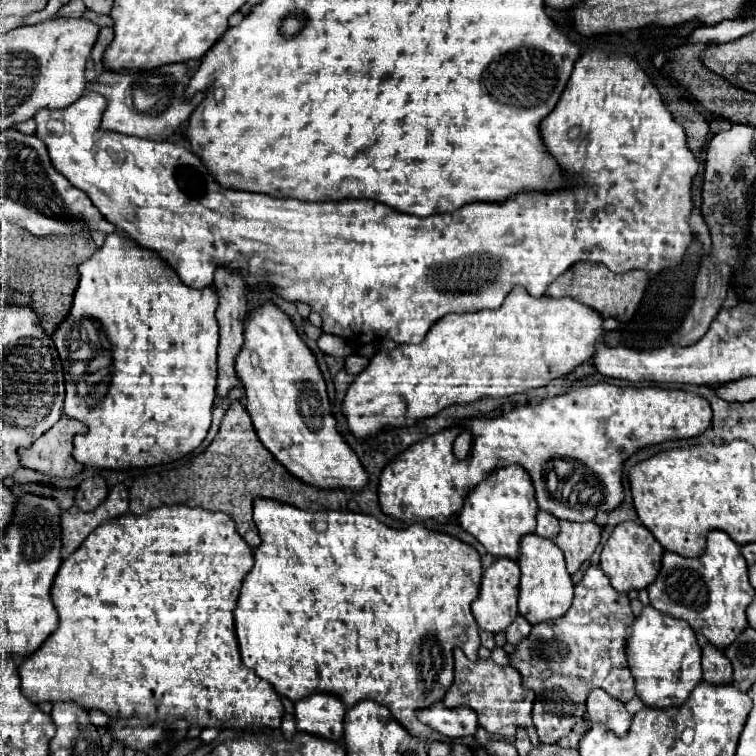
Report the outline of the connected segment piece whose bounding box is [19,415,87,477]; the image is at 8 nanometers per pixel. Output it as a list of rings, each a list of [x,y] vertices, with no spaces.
[[[61,415],[61,419],[31,447],[19,449],[21,465],[57,477],[73,477],[81,473],[83,465],[73,457],[73,437],[77,433],[87,433],[87,425]]]

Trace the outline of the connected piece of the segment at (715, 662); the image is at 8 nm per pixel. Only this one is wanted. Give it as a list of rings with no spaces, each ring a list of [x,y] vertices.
[[[711,643],[703,647],[703,679],[707,683],[729,683],[733,679],[729,659],[721,649]]]

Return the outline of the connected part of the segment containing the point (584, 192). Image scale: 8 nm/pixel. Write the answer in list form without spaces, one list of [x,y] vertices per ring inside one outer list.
[[[591,49],[585,53],[573,67],[571,79],[557,103],[557,107],[541,121],[541,137],[545,139],[545,145],[549,147],[549,153],[569,171],[569,185],[567,189],[561,189],[551,193],[538,193],[537,195],[517,195],[517,199],[509,199],[507,203],[469,203],[453,213],[441,213],[441,215],[431,215],[427,219],[417,219],[405,213],[399,213],[383,203],[371,201],[371,199],[343,199],[343,201],[325,201],[325,203],[309,203],[309,201],[297,201],[297,199],[273,199],[271,195],[263,193],[249,193],[249,191],[239,191],[239,189],[227,189],[213,181],[213,175],[207,171],[207,167],[197,159],[187,147],[179,143],[169,143],[169,141],[145,141],[137,137],[127,137],[121,133],[113,131],[103,131],[101,129],[101,115],[103,109],[107,107],[107,101],[99,93],[87,93],[79,97],[73,105],[65,109],[41,109],[33,119],[37,123],[35,135],[47,145],[49,157],[53,167],[67,177],[67,181],[85,191],[91,203],[101,211],[101,215],[113,223],[117,229],[125,231],[137,245],[157,251],[161,259],[165,259],[179,279],[191,287],[191,289],[203,289],[213,283],[213,271],[215,267],[227,265],[233,269],[241,269],[245,275],[245,281],[255,287],[259,281],[267,281],[275,287],[275,291],[285,297],[287,301],[303,301],[307,303],[313,311],[317,311],[323,319],[323,333],[339,335],[349,341],[359,341],[359,343],[369,343],[379,337],[393,339],[395,343],[421,343],[427,331],[435,321],[439,321],[447,313],[461,313],[461,311],[475,311],[475,309],[497,309],[501,307],[505,295],[515,287],[521,285],[525,291],[529,291],[533,297],[545,295],[547,287],[563,275],[573,263],[577,261],[593,261],[593,263],[603,263],[611,271],[621,273],[621,271],[631,271],[631,269],[643,269],[643,271],[661,271],[665,267],[673,267],[681,263],[685,249],[693,241],[687,217],[691,213],[691,181],[697,173],[697,161],[693,153],[689,151],[685,143],[685,131],[683,127],[671,117],[671,113],[665,109],[663,99],[649,79],[649,75],[643,71],[643,67],[623,51],[603,51],[603,49]]]

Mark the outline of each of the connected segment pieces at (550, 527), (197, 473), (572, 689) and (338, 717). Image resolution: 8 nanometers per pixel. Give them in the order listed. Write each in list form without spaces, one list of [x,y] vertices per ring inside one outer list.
[[[547,511],[537,513],[537,529],[535,529],[537,535],[553,539],[557,535],[557,529],[559,529],[559,521],[553,515],[549,515]]]
[[[235,401],[229,405],[225,411],[225,417],[221,421],[217,437],[211,441],[211,445],[195,455],[191,461],[187,461],[189,471],[171,471],[171,469],[161,469],[155,473],[145,473],[139,475],[131,489],[131,513],[133,515],[143,515],[149,509],[161,507],[161,505],[193,505],[193,507],[203,507],[209,511],[223,511],[227,513],[235,523],[239,535],[251,545],[259,545],[259,535],[255,533],[255,525],[251,519],[251,503],[253,497],[267,497],[275,499],[281,503],[291,503],[297,505],[299,509],[309,509],[309,511],[319,511],[319,509],[347,509],[347,495],[343,489],[317,489],[311,487],[297,477],[293,477],[259,441],[251,417],[245,411],[245,407]]]
[[[591,565],[583,579],[575,585],[575,597],[571,609],[555,621],[543,621],[531,627],[531,633],[515,645],[515,651],[509,653],[511,665],[521,673],[523,687],[535,691],[533,703],[533,723],[541,743],[557,743],[567,735],[573,725],[585,717],[585,701],[593,687],[605,689],[611,697],[627,703],[635,695],[635,681],[625,657],[625,637],[627,627],[633,621],[633,611],[629,607],[629,597],[625,593],[613,591],[609,577],[599,565]]]
[[[313,693],[295,703],[297,731],[309,731],[323,739],[339,741],[343,737],[343,715],[343,701],[331,693]]]

